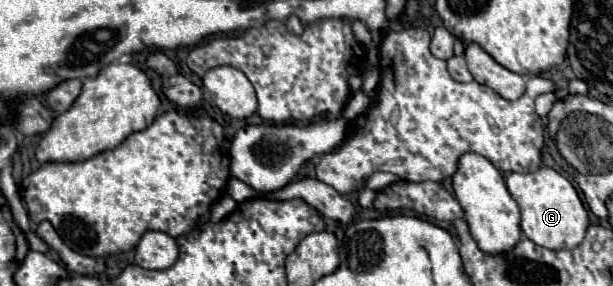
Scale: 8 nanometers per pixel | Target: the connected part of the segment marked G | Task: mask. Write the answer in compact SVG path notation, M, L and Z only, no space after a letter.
M542 166L532 174L510 174L506 178L506 186L520 206L522 214L522 232L538 246L550 250L576 248L586 234L588 228L588 212L582 206L578 192L560 172L554 168Z

